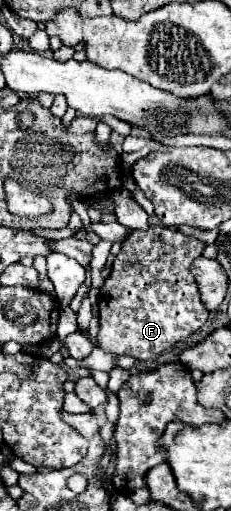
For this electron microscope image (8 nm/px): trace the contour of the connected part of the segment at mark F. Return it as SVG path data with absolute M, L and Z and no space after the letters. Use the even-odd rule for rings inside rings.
M151 226L145 232L131 232L123 242L119 254L115 256L113 268L99 294L99 314L101 314L101 330L99 330L99 346L113 354L129 354L135 360L155 360L163 350L175 346L177 342L189 338L197 332L209 316L205 308L197 282L191 274L191 262L201 256L205 244L181 234L177 228L167 226Z

